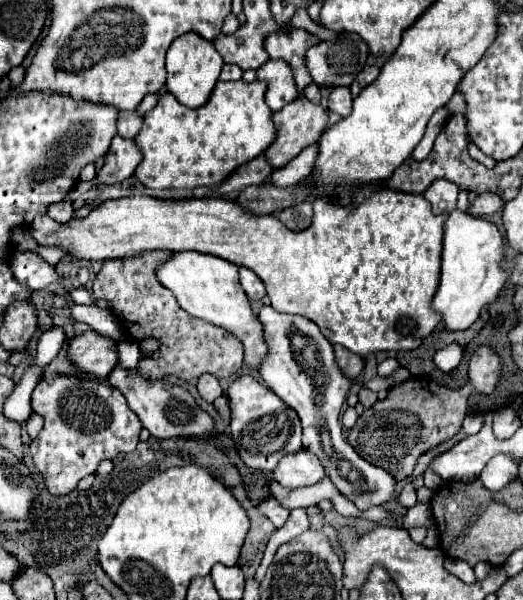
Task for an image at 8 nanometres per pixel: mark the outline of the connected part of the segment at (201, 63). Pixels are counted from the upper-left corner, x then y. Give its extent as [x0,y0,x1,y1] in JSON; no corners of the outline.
[166,33,222,109]

